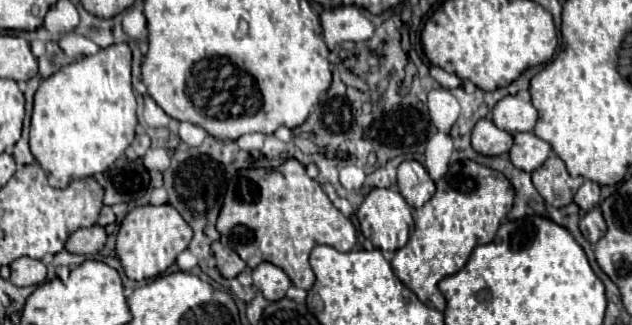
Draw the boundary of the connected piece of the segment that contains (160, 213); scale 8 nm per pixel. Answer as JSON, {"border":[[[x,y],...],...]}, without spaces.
{"border":[[[169,204],[137,206],[121,222],[115,252],[121,260],[125,274],[131,280],[141,282],[145,278],[155,278],[155,276],[163,274],[177,260],[177,256],[183,250],[187,250],[191,238],[193,238],[191,226],[183,220],[183,216],[173,206],[169,206]]]}

